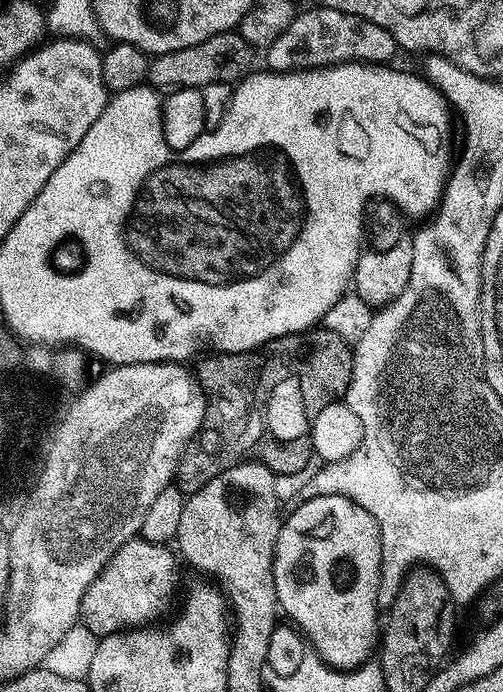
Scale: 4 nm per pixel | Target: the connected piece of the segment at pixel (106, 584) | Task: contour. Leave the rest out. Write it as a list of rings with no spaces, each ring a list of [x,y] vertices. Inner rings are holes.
[[[143,538],[128,540],[108,560],[108,564],[90,582],[90,586],[84,591],[84,597],[80,599],[79,623],[85,624],[96,638],[109,636],[115,632],[123,632],[130,628],[138,628],[147,625],[154,616],[164,608],[164,596],[172,592],[172,575],[176,572],[177,557],[168,553],[169,549],[162,544],[151,544]]]

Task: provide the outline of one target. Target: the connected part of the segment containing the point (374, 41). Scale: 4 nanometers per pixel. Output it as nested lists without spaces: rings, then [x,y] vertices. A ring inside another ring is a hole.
[[[313,6],[297,11],[290,26],[287,26],[278,38],[266,49],[268,55],[267,67],[274,72],[295,72],[301,68],[326,68],[330,64],[346,64],[349,62],[363,62],[366,64],[382,64],[391,61],[391,56],[398,52],[398,45],[392,35],[378,22],[370,22],[361,16],[346,14],[342,10],[330,10]]]

